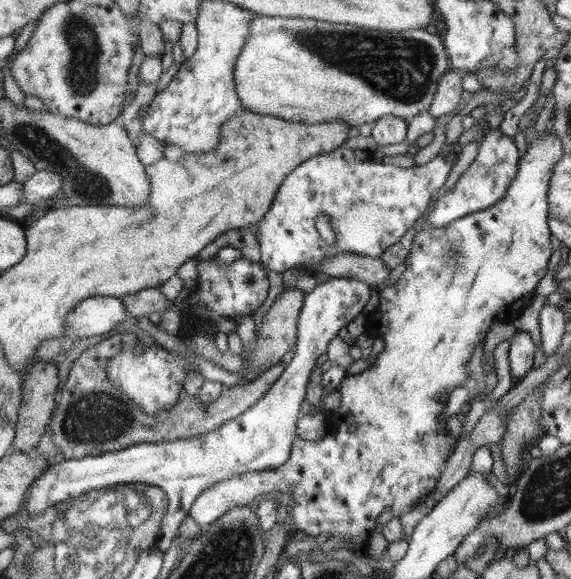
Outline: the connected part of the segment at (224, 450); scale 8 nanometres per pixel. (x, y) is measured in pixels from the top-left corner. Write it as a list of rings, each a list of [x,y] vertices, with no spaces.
[[[333,277],[332,280],[318,284],[310,294],[305,295],[302,310],[300,310],[297,322],[297,342],[295,345],[294,358],[286,369],[274,382],[266,394],[255,402],[248,410],[240,416],[236,416],[228,423],[223,423],[219,428],[198,437],[166,441],[160,443],[135,444],[128,448],[114,452],[106,452],[102,456],[85,456],[81,459],[60,459],[59,463],[50,465],[26,491],[25,501],[21,504],[18,513],[27,514],[34,518],[42,514],[44,510],[54,506],[57,502],[66,502],[71,498],[76,498],[85,492],[94,489],[103,489],[114,484],[130,483],[140,481],[149,485],[160,487],[168,497],[169,505],[166,514],[161,520],[160,537],[156,546],[164,553],[174,540],[178,527],[182,520],[189,514],[193,502],[207,488],[214,486],[217,482],[230,480],[238,474],[247,472],[266,471],[267,469],[277,469],[282,466],[289,457],[292,445],[297,440],[296,423],[300,420],[300,406],[306,396],[306,387],[309,376],[320,356],[327,352],[331,340],[339,334],[339,330],[346,327],[357,316],[363,314],[363,310],[368,304],[371,290],[368,285],[360,280],[352,278]]]

